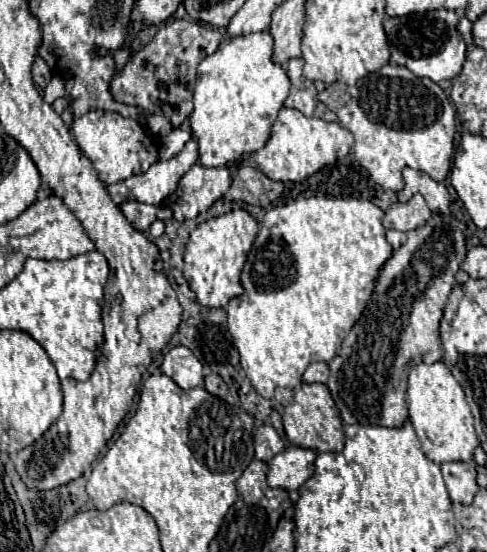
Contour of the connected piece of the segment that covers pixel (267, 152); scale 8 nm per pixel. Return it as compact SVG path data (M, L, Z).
M283 108L277 116L271 138L261 150L257 150L251 156L251 160L255 168L261 168L261 172L265 172L271 180L301 182L309 178L311 174L319 172L323 166L329 166L335 160L347 156L351 152L353 142L355 142L353 134L347 128L343 128L339 122L325 122L321 118L305 118L295 108Z

